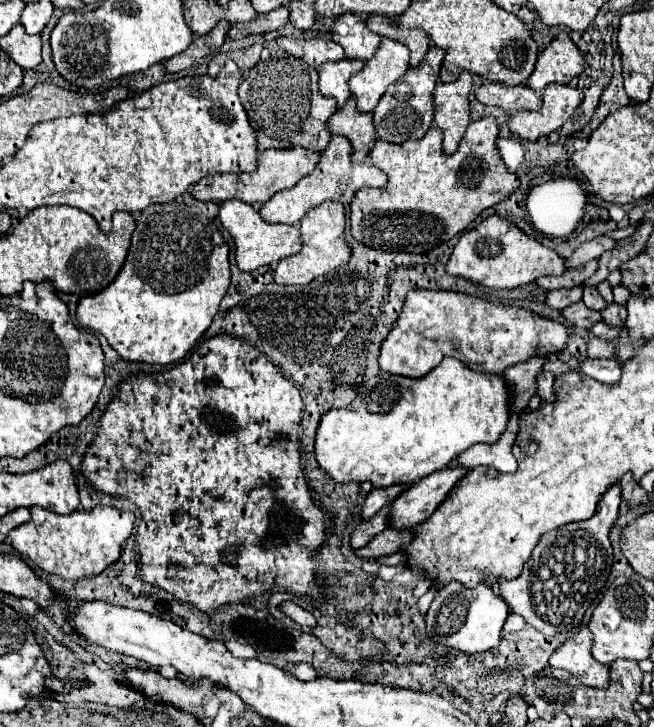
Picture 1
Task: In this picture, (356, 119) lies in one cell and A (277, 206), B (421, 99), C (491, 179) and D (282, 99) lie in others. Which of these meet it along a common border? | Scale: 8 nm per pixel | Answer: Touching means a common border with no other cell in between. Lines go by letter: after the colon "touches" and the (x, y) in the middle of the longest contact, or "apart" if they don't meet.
A: touches (352, 148)
B: touches (374, 126)
C: touches (371, 149)
D: touches (329, 119)

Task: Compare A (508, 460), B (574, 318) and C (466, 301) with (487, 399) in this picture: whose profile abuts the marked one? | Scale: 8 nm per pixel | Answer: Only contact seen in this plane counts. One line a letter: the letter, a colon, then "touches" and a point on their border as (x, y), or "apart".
A: touches (482, 442)
B: apart
C: touches (439, 364)

